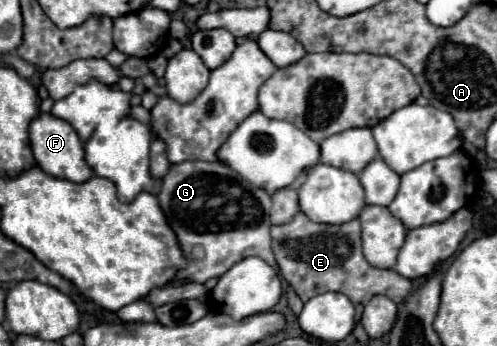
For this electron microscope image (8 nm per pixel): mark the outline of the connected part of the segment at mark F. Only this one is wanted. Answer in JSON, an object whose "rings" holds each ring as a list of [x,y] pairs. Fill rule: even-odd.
{"rings":[[[38,114],[30,124],[30,142],[32,142],[36,164],[46,174],[76,182],[76,184],[82,184],[94,176],[94,172],[90,170],[84,158],[84,142],[78,138],[76,130],[68,122],[62,122],[60,118],[54,118],[52,114]]]}

